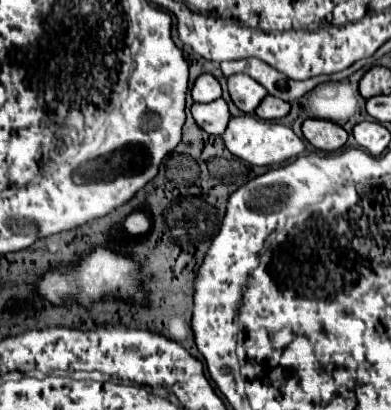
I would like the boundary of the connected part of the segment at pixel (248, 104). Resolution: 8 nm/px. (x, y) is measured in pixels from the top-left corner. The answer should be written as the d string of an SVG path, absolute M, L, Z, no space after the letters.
M245 74L229 76L227 86L229 86L233 104L247 114L251 114L259 106L259 102L267 96L267 90L257 80L253 80L251 76L245 76Z

